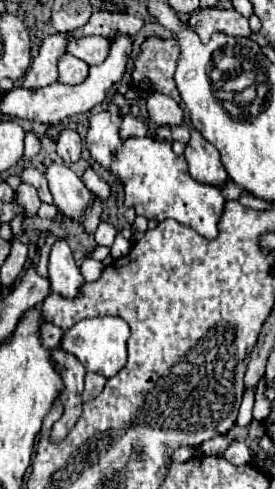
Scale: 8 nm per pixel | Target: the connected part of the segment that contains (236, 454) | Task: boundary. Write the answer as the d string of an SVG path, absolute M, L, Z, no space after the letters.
M234 441L234 443L226 449L224 457L226 457L232 465L248 465L248 463L250 463L250 449L248 449L244 443Z

